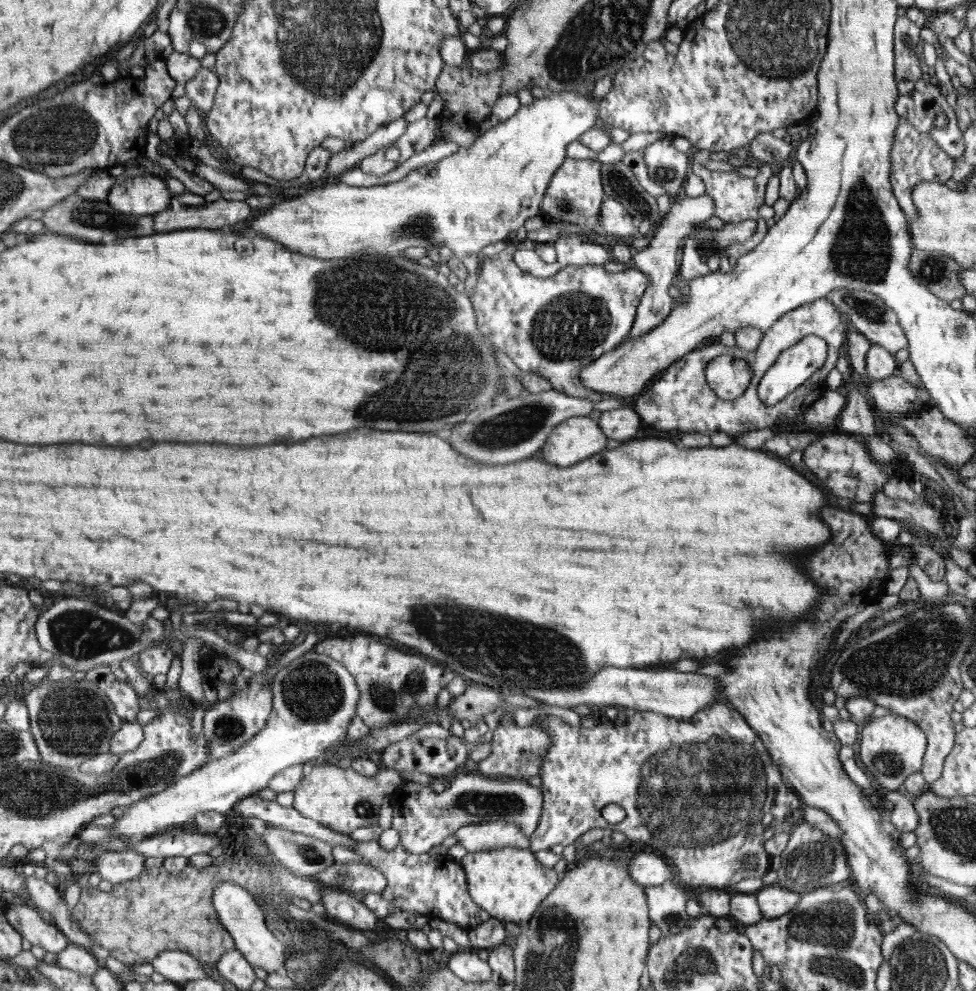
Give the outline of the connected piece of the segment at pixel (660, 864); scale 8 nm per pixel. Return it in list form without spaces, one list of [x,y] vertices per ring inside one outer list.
[[[636,850],[636,855],[628,863],[628,874],[642,886],[651,887],[671,880],[674,868],[662,856]]]

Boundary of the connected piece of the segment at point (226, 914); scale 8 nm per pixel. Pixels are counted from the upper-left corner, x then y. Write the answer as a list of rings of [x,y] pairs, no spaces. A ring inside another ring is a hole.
[[[222,880],[218,882],[218,886],[214,888],[214,896],[212,896],[212,904],[218,912],[220,922],[224,924],[228,932],[235,939],[235,947],[243,953],[246,959],[257,968],[262,968],[267,974],[284,973],[286,966],[284,965],[285,945],[281,943],[274,933],[266,926],[264,912],[260,908],[259,903],[254,896],[244,890],[240,884],[232,882],[232,880]]]

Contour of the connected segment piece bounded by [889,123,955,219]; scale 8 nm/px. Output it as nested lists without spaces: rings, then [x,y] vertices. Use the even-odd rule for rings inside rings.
[[[909,123],[896,127],[889,162],[891,164],[890,184],[893,186],[894,196],[904,214],[909,219],[916,219],[918,212],[916,212],[916,206],[912,200],[914,185],[924,181],[945,184],[952,178],[955,160],[941,150],[937,142],[930,137],[930,133],[920,132],[916,128],[912,128]]]

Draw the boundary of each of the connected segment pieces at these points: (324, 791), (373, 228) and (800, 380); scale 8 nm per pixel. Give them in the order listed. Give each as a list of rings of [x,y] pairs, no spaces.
[[[320,763],[306,771],[294,790],[293,807],[305,816],[319,822],[324,828],[352,834],[359,828],[378,825],[380,802],[386,794],[402,784],[397,771],[380,769],[376,777],[361,776],[351,767],[344,770],[336,764]]]
[[[583,90],[571,92],[556,92],[545,94],[543,99],[534,98],[530,106],[520,106],[518,112],[508,118],[508,120],[500,121],[488,131],[480,134],[473,144],[468,147],[461,147],[458,152],[448,158],[433,163],[426,163],[415,170],[410,171],[401,180],[394,183],[376,186],[349,186],[346,183],[338,183],[329,181],[325,187],[311,188],[306,193],[300,194],[299,197],[290,200],[277,200],[271,209],[266,212],[257,213],[252,217],[251,229],[256,233],[266,236],[268,240],[277,241],[278,244],[284,244],[288,248],[288,252],[296,252],[296,254],[304,254],[304,256],[314,256],[314,258],[322,258],[322,260],[334,260],[334,258],[348,258],[361,254],[372,254],[374,256],[401,256],[404,255],[406,248],[414,248],[414,246],[429,246],[450,248],[460,261],[467,254],[478,254],[482,257],[482,248],[494,242],[505,240],[510,232],[516,231],[524,226],[524,222],[532,216],[538,214],[540,210],[540,202],[547,194],[547,188],[551,179],[554,178],[555,172],[567,160],[566,148],[574,140],[579,140],[580,135],[591,130],[592,127],[598,126],[600,99],[592,92],[590,94],[583,93]]]
[[[806,335],[803,339],[800,339],[796,344],[784,351],[776,359],[774,366],[762,377],[758,388],[760,399],[768,405],[775,405],[785,396],[788,396],[790,392],[802,387],[820,366],[824,366],[826,356],[828,356],[827,350],[827,342],[819,336]]]

